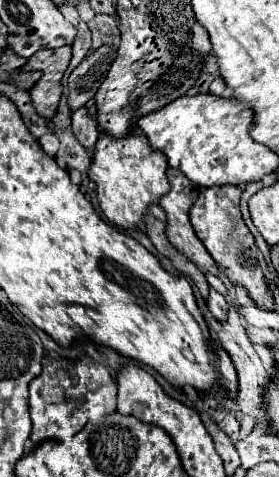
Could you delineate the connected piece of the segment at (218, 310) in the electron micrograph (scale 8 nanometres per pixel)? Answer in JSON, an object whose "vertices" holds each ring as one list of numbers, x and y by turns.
{"vertices":[[209,287,209,295,207,295,207,305,211,309,211,313,217,317,217,319,225,319,227,317,227,303,223,299,223,295,219,295,215,289]]}

